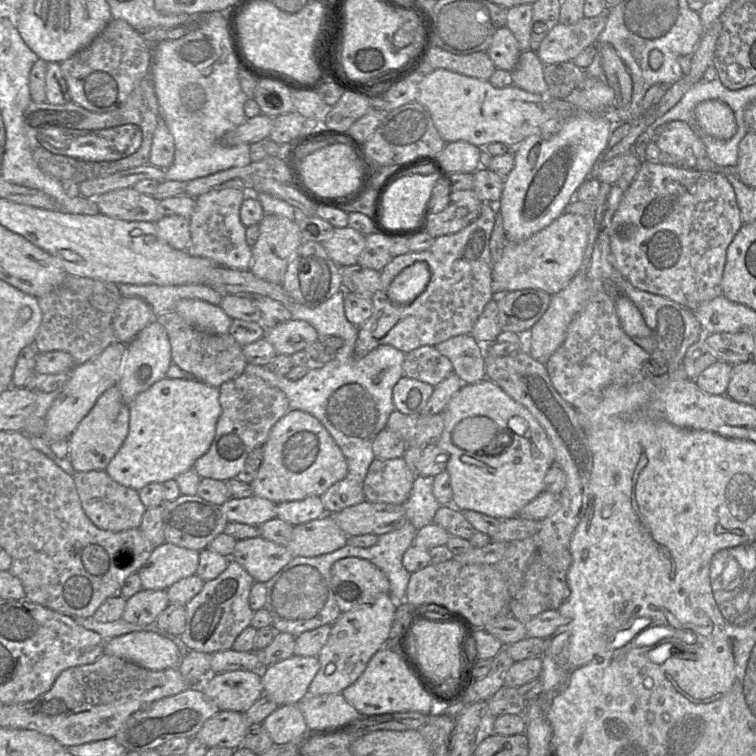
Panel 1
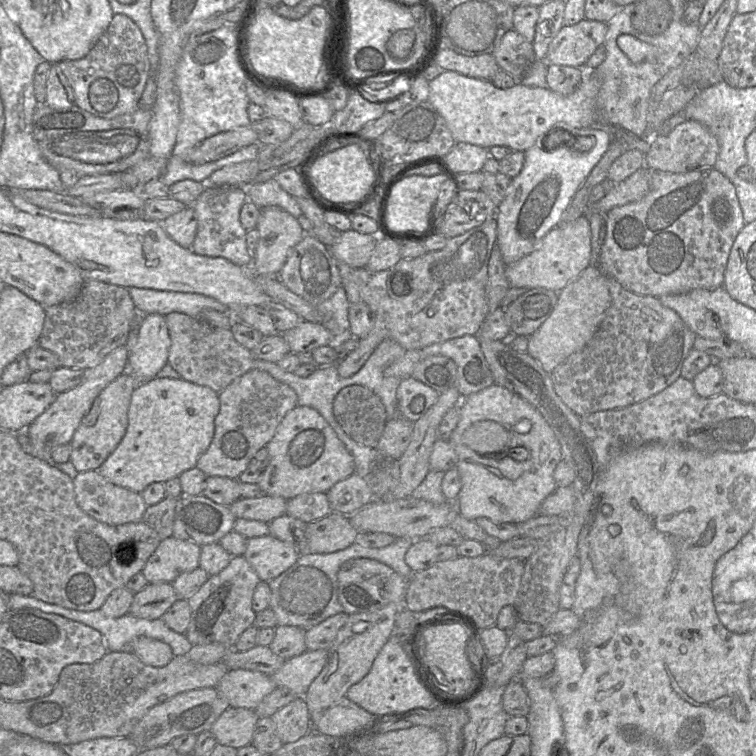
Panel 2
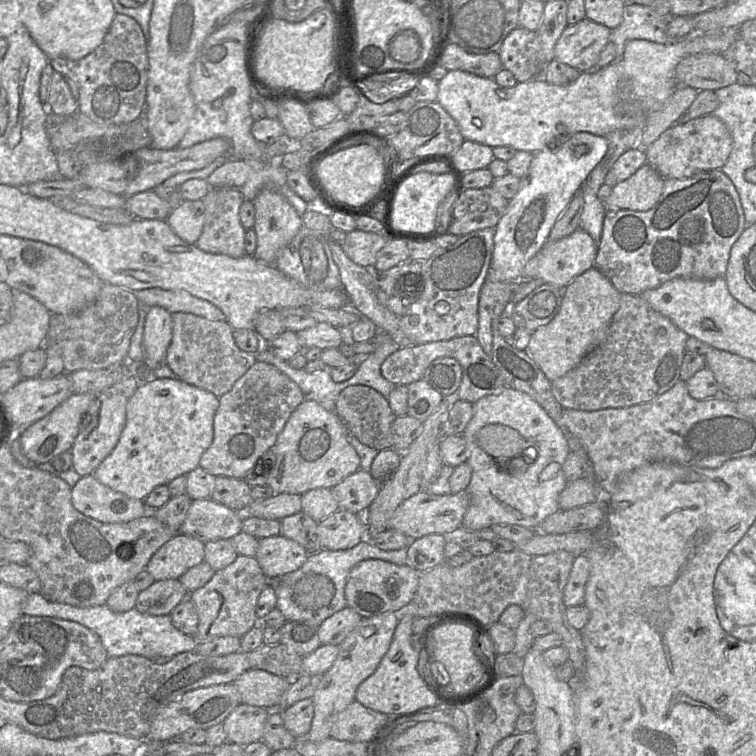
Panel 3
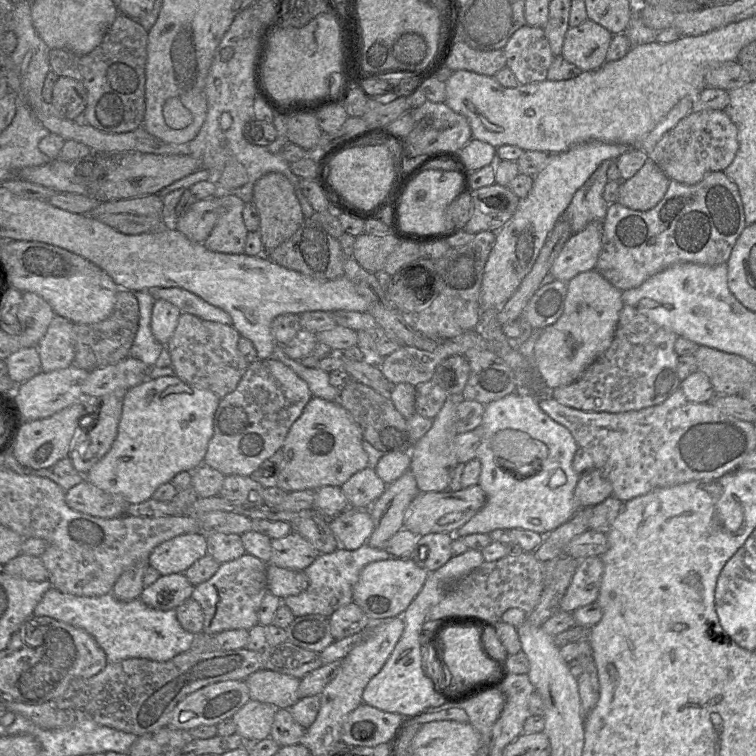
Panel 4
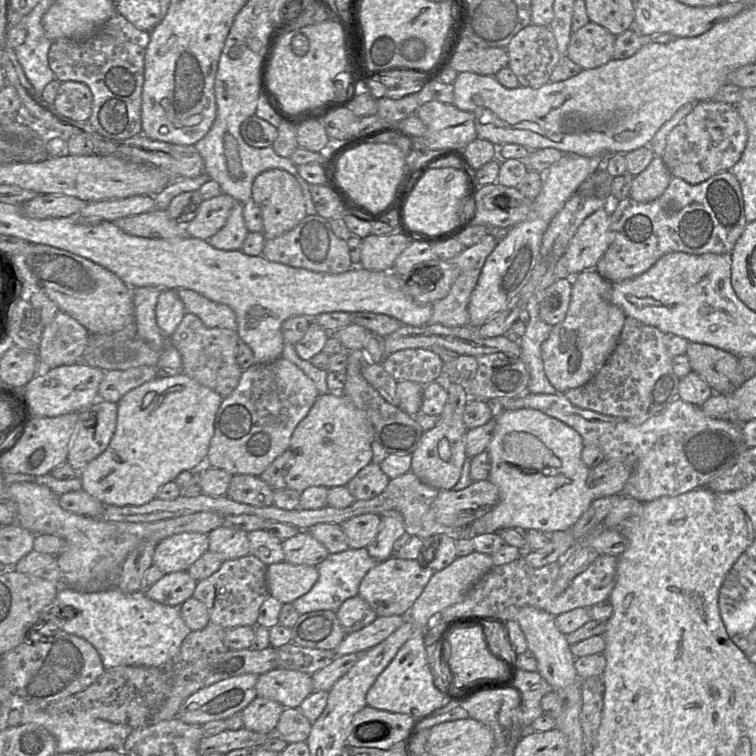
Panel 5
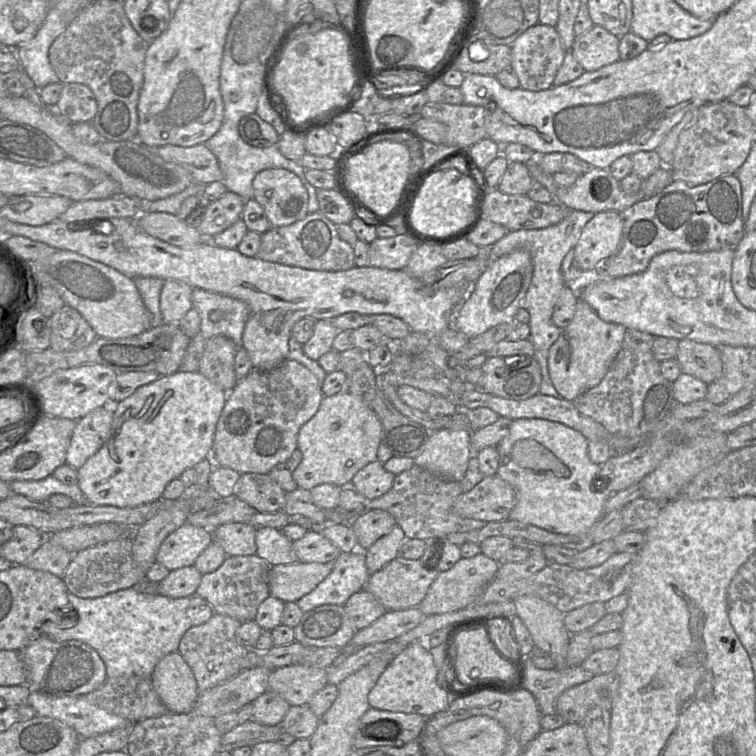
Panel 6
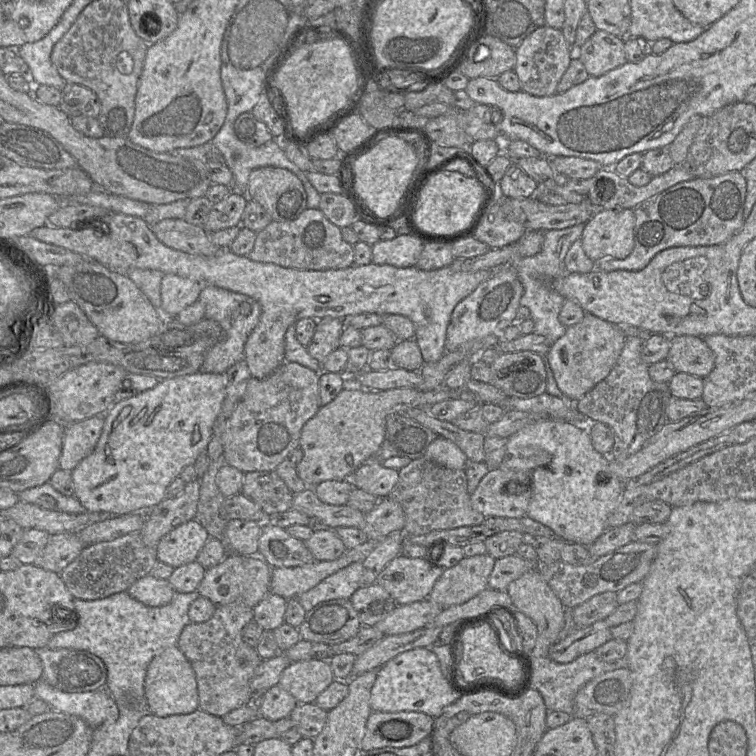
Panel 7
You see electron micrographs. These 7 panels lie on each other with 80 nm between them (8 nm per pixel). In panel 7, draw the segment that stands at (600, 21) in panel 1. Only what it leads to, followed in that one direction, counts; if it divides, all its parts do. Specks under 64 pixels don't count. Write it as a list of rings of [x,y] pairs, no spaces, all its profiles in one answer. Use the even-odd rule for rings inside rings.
[[[603,30],[595,33],[575,51],[590,76],[599,77],[627,62],[624,38]]]

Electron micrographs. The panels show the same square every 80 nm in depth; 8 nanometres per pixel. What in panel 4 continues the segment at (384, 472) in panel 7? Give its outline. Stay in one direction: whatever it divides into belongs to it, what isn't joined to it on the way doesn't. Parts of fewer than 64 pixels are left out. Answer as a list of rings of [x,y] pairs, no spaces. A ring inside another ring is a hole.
[[[366,467],[353,474],[340,488],[349,507],[367,509],[381,496],[386,486],[374,469]]]

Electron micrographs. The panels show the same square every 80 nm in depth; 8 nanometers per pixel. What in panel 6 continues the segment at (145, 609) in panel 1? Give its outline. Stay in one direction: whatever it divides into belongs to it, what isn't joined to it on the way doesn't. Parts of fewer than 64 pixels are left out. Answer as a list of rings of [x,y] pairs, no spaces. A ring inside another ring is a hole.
[[[194,565],[171,570],[156,584],[155,592],[170,598],[183,598],[194,595],[201,581],[202,574]]]

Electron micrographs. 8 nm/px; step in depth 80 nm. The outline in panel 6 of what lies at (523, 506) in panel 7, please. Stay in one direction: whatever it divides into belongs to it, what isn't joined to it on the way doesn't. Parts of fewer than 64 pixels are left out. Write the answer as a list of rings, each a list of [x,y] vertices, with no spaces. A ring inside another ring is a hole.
[[[498,475],[484,476],[468,492],[454,501],[454,510],[465,518],[484,522],[508,519],[516,502],[513,487]]]

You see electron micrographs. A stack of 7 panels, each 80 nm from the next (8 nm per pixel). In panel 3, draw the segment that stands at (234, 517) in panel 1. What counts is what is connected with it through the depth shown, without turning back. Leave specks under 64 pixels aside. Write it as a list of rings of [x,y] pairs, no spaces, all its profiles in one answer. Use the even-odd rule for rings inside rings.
[[[281,493],[264,500],[253,500],[243,516],[281,520],[302,510],[301,495]]]

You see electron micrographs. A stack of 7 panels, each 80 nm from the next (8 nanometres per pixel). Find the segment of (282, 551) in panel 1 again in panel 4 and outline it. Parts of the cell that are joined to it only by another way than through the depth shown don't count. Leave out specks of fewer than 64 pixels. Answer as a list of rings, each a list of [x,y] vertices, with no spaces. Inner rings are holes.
[[[297,532],[271,539],[272,555],[268,564],[281,568],[304,571],[320,554]]]

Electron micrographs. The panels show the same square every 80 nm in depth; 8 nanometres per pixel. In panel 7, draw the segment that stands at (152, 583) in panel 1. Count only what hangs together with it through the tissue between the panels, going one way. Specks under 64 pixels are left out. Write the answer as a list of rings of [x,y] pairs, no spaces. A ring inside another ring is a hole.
[[[196,518],[164,535],[157,544],[157,559],[173,568],[196,561],[210,535]]]

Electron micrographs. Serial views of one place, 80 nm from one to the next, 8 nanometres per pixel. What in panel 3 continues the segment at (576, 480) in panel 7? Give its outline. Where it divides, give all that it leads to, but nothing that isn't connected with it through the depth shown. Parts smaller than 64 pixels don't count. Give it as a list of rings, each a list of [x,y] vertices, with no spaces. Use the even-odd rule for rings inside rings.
[[[512,388],[484,396],[472,404],[473,416],[462,433],[468,449],[466,462],[472,469],[472,476],[465,490],[469,506],[461,527],[469,531],[495,524],[536,528],[546,517],[560,510],[558,497],[568,483],[562,466],[570,449],[563,429],[530,395]]]

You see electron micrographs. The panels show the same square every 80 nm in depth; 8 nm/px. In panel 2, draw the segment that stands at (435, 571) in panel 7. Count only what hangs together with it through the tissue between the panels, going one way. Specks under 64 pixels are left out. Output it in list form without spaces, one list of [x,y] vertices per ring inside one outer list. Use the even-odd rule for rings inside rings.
[[[356,558],[344,562],[337,574],[338,599],[348,614],[378,610],[388,604],[404,605],[409,579],[374,559]]]

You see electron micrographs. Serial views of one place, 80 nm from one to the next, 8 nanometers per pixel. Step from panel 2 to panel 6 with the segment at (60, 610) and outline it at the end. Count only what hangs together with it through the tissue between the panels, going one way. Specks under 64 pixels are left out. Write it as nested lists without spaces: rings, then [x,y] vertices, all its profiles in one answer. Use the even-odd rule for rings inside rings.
[[[137,587],[122,589],[98,598],[80,598],[68,591],[74,612],[61,609],[64,621],[51,621],[40,627],[43,637],[56,642],[81,641],[94,648],[106,666],[108,678],[136,675],[150,678],[156,664],[166,655],[178,651],[184,633],[192,627],[186,609],[193,595],[170,598]],[[63,610],[63,612],[62,612]],[[74,622],[76,625],[67,627]]]

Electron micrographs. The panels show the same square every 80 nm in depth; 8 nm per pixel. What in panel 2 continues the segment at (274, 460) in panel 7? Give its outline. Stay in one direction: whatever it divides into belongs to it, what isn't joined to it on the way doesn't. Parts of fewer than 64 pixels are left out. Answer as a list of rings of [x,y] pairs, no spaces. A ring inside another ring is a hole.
[[[251,369],[236,378],[219,393],[220,409],[215,417],[214,435],[207,450],[198,458],[196,467],[207,477],[237,479],[252,458],[272,439],[283,417],[298,405],[296,392],[269,373]]]

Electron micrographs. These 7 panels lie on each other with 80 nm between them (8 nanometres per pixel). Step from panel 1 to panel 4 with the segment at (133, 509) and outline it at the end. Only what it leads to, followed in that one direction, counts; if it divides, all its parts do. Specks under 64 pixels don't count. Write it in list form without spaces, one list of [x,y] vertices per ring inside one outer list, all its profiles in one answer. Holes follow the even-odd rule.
[[[85,476],[81,483],[66,491],[65,501],[73,510],[100,518],[124,516],[130,505],[122,496],[99,489]]]

